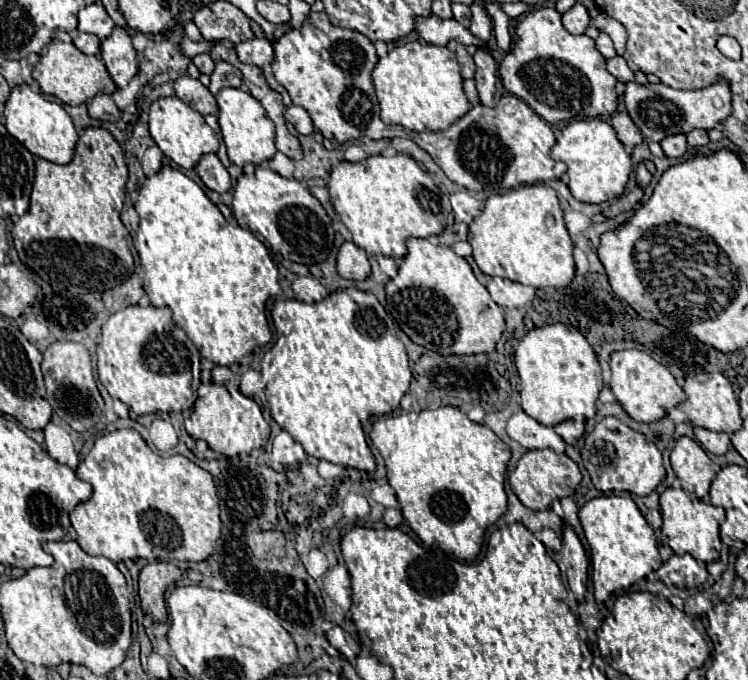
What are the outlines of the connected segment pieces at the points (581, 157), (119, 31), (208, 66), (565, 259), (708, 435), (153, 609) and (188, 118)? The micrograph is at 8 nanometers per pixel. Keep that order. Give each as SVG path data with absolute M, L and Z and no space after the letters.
M578 119L570 121L556 145L550 151L550 157L564 161L568 165L568 187L570 193L582 203L608 203L614 197L624 193L632 171L632 159L624 151L624 145L618 141L616 131L604 119Z
M114 27L112 35L106 41L102 41L100 55L116 87L118 89L126 87L138 71L136 51L132 47L128 31L122 27Z
M202 53L202 55L196 55L194 59L192 59L192 63L200 69L200 73L206 73L206 75L210 75L212 71L214 71L214 61L210 59L210 55L206 55L206 53Z
M544 183L524 185L504 195L492 195L486 199L482 213L470 223L468 243L472 245L472 255L482 273L490 277L506 277L522 285L532 287L566 287L574 277L574 259L572 259L572 239L566 231L562 209L556 197L556 191Z
M694 427L694 435L702 443L702 447L714 455L724 455L730 447L730 437L726 433L714 433L702 427Z
M152 561L140 571L140 603L142 611L146 615L152 615L154 621L164 623L168 619L166 605L164 605L164 593L170 585L180 581L182 573L174 563L164 561Z
M160 97L150 105L150 135L156 141L156 145L162 149L166 157L170 157L176 165L184 169L192 169L198 159L206 153L218 151L218 135L214 129L210 129L204 121L204 117L182 103L178 97Z

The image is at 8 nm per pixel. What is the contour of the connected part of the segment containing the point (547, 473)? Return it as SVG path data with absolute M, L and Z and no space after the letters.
M536 449L536 451L528 451L522 455L522 459L518 461L518 467L508 475L508 483L512 487L512 491L516 493L516 497L534 511L542 511L548 509L552 505L554 499L562 499L574 493L576 485L580 483L582 475L578 469L578 475L574 471L570 471L568 467L564 467L564 463L556 463L556 461L572 461L568 455L558 455L552 449Z

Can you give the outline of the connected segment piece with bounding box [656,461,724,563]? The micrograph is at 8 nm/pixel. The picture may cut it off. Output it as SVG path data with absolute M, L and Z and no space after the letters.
M670 461L670 467L671 469L666 469L666 478L656 488L660 498L660 512L664 517L662 533L668 537L668 545L674 549L676 555L690 553L694 559L704 563L716 561L722 549L718 527L720 527L720 521L724 519L724 509L704 503L704 500L700 501L696 495L690 495L690 493L694 494L694 491L682 487L678 475L672 469L672 461Z

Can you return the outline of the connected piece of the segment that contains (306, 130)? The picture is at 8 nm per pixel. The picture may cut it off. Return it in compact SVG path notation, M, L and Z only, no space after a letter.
M292 105L284 111L284 117L288 123L294 125L294 129L300 133L300 135L310 135L314 131L314 125L312 125L312 119L308 115L306 109L298 107L298 105Z

